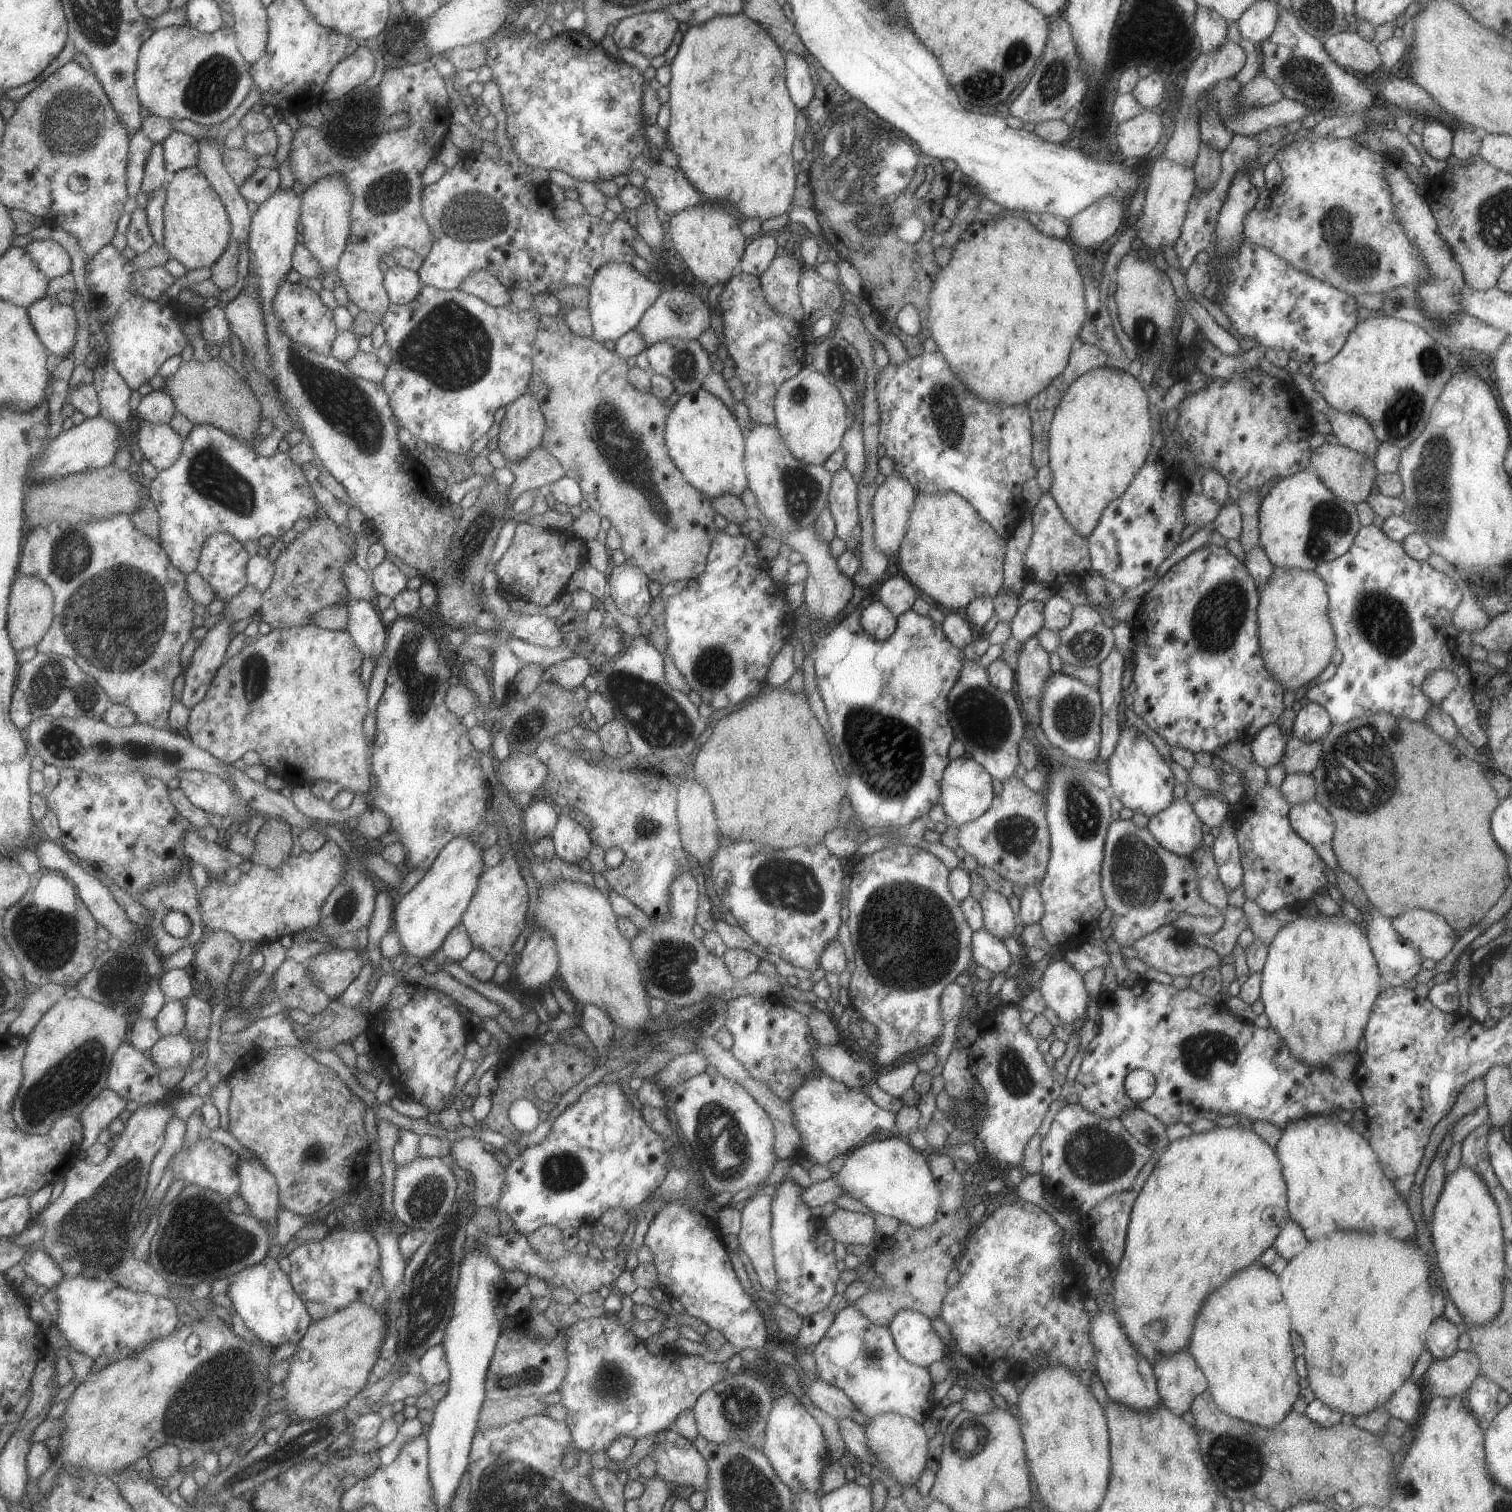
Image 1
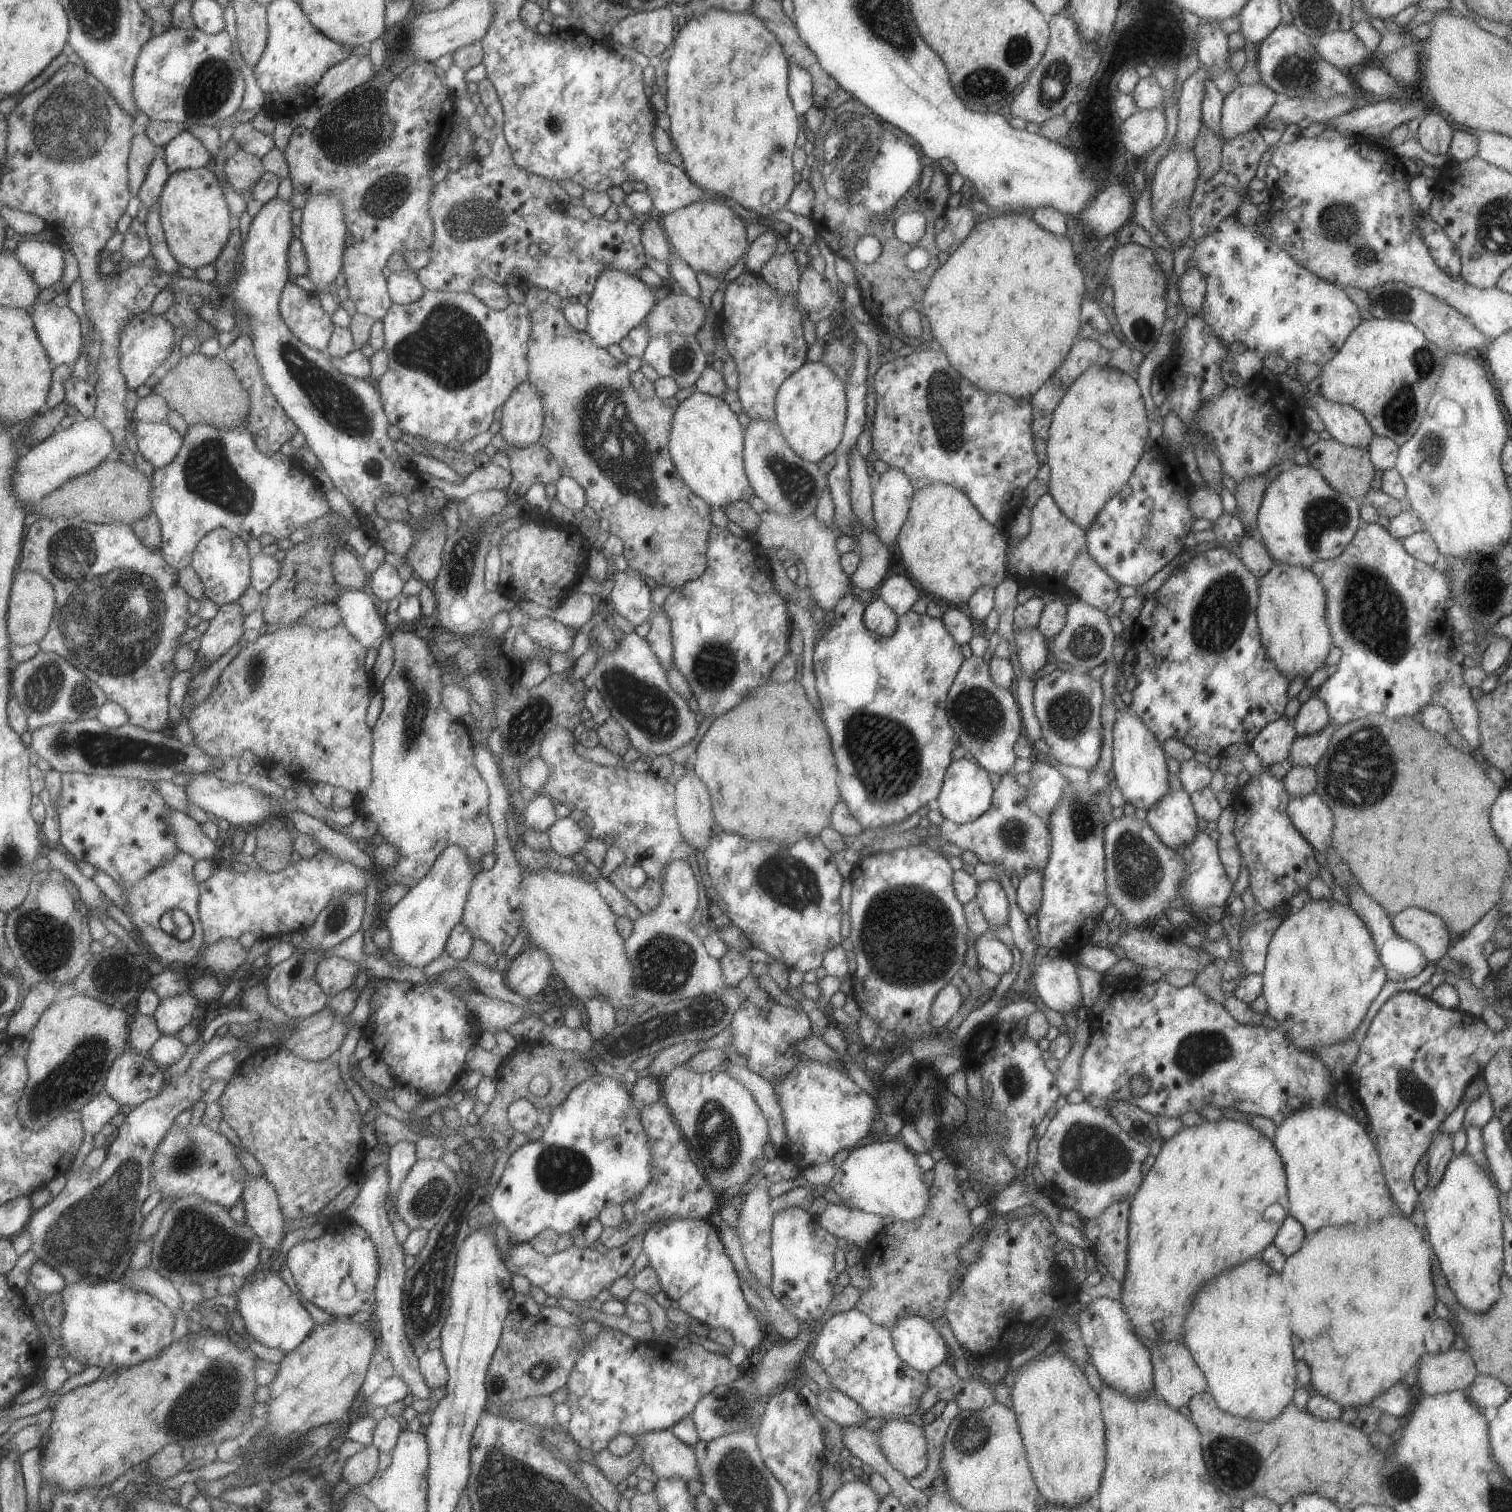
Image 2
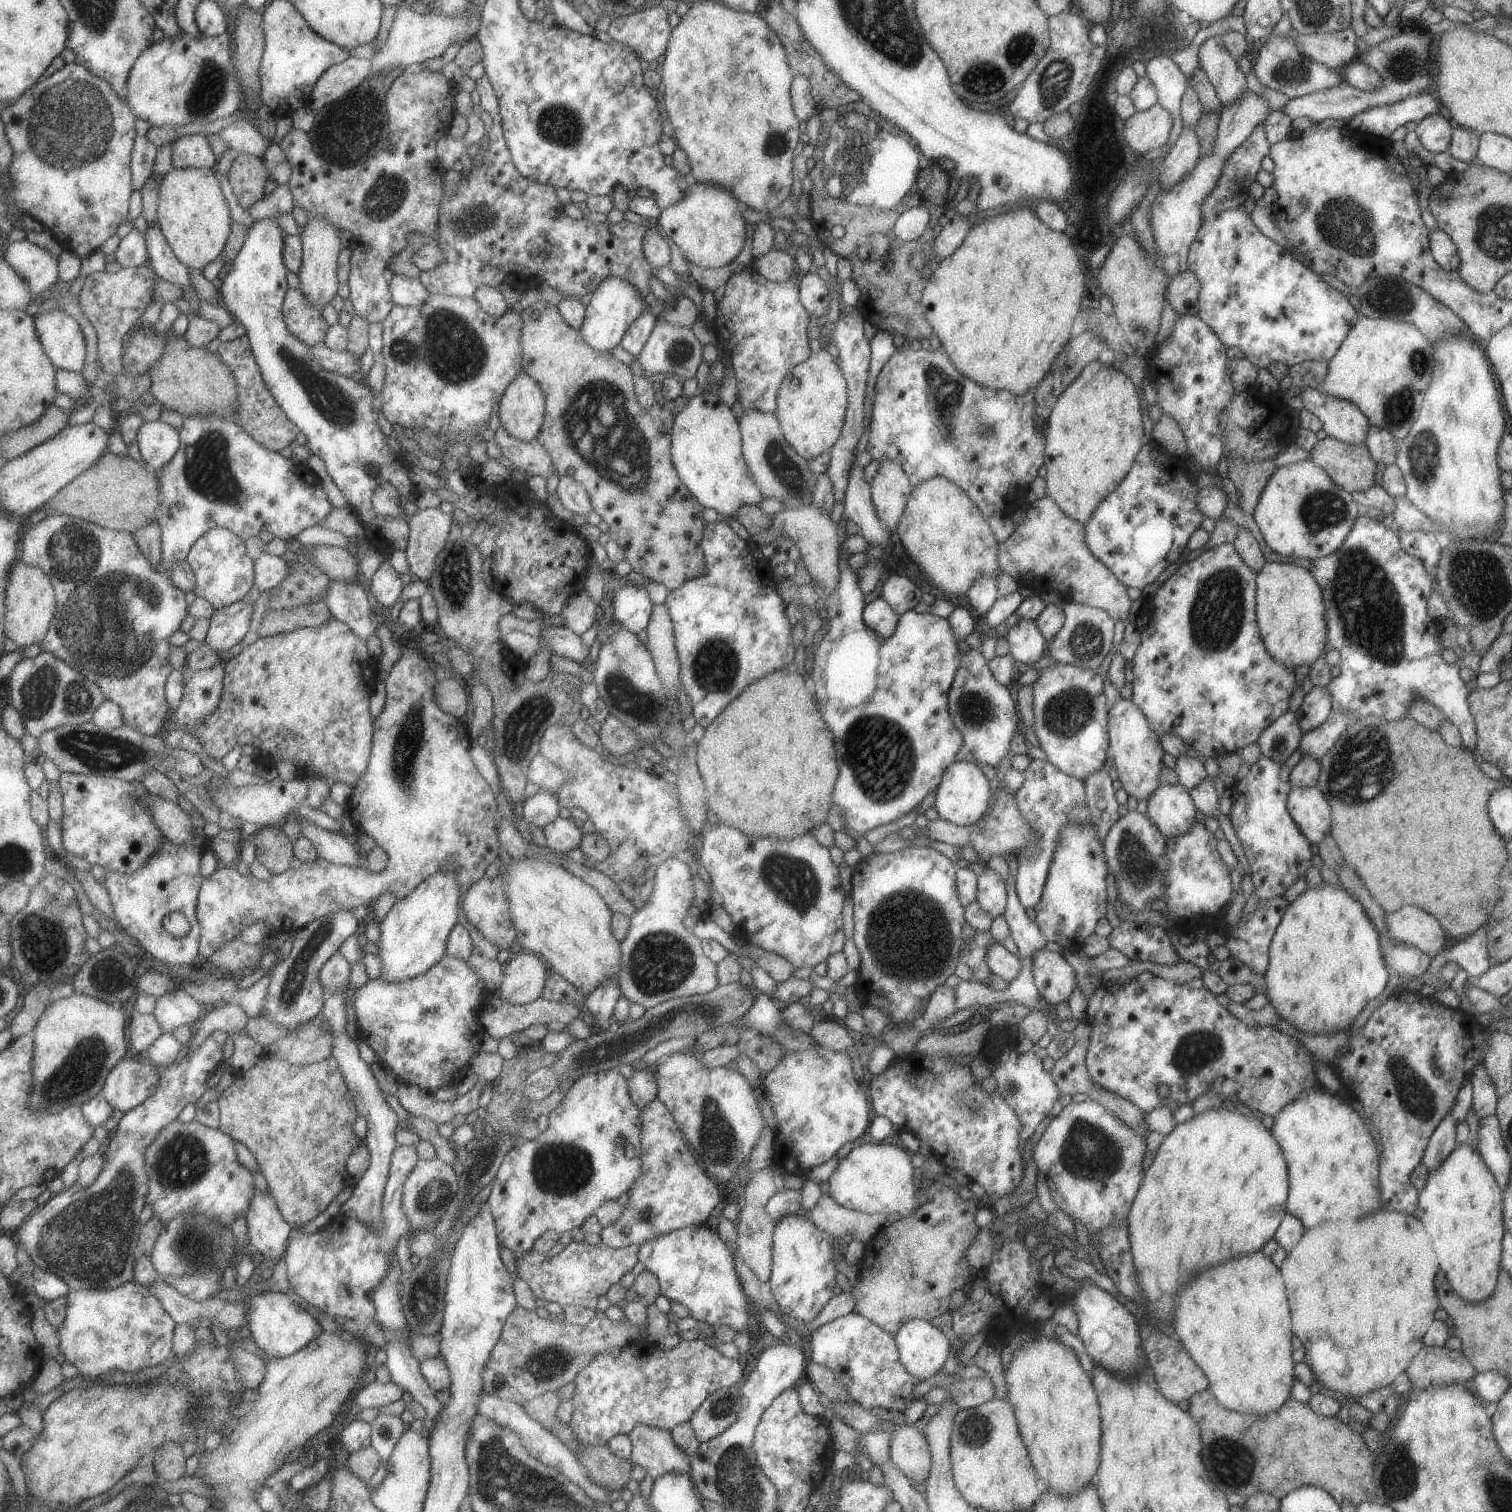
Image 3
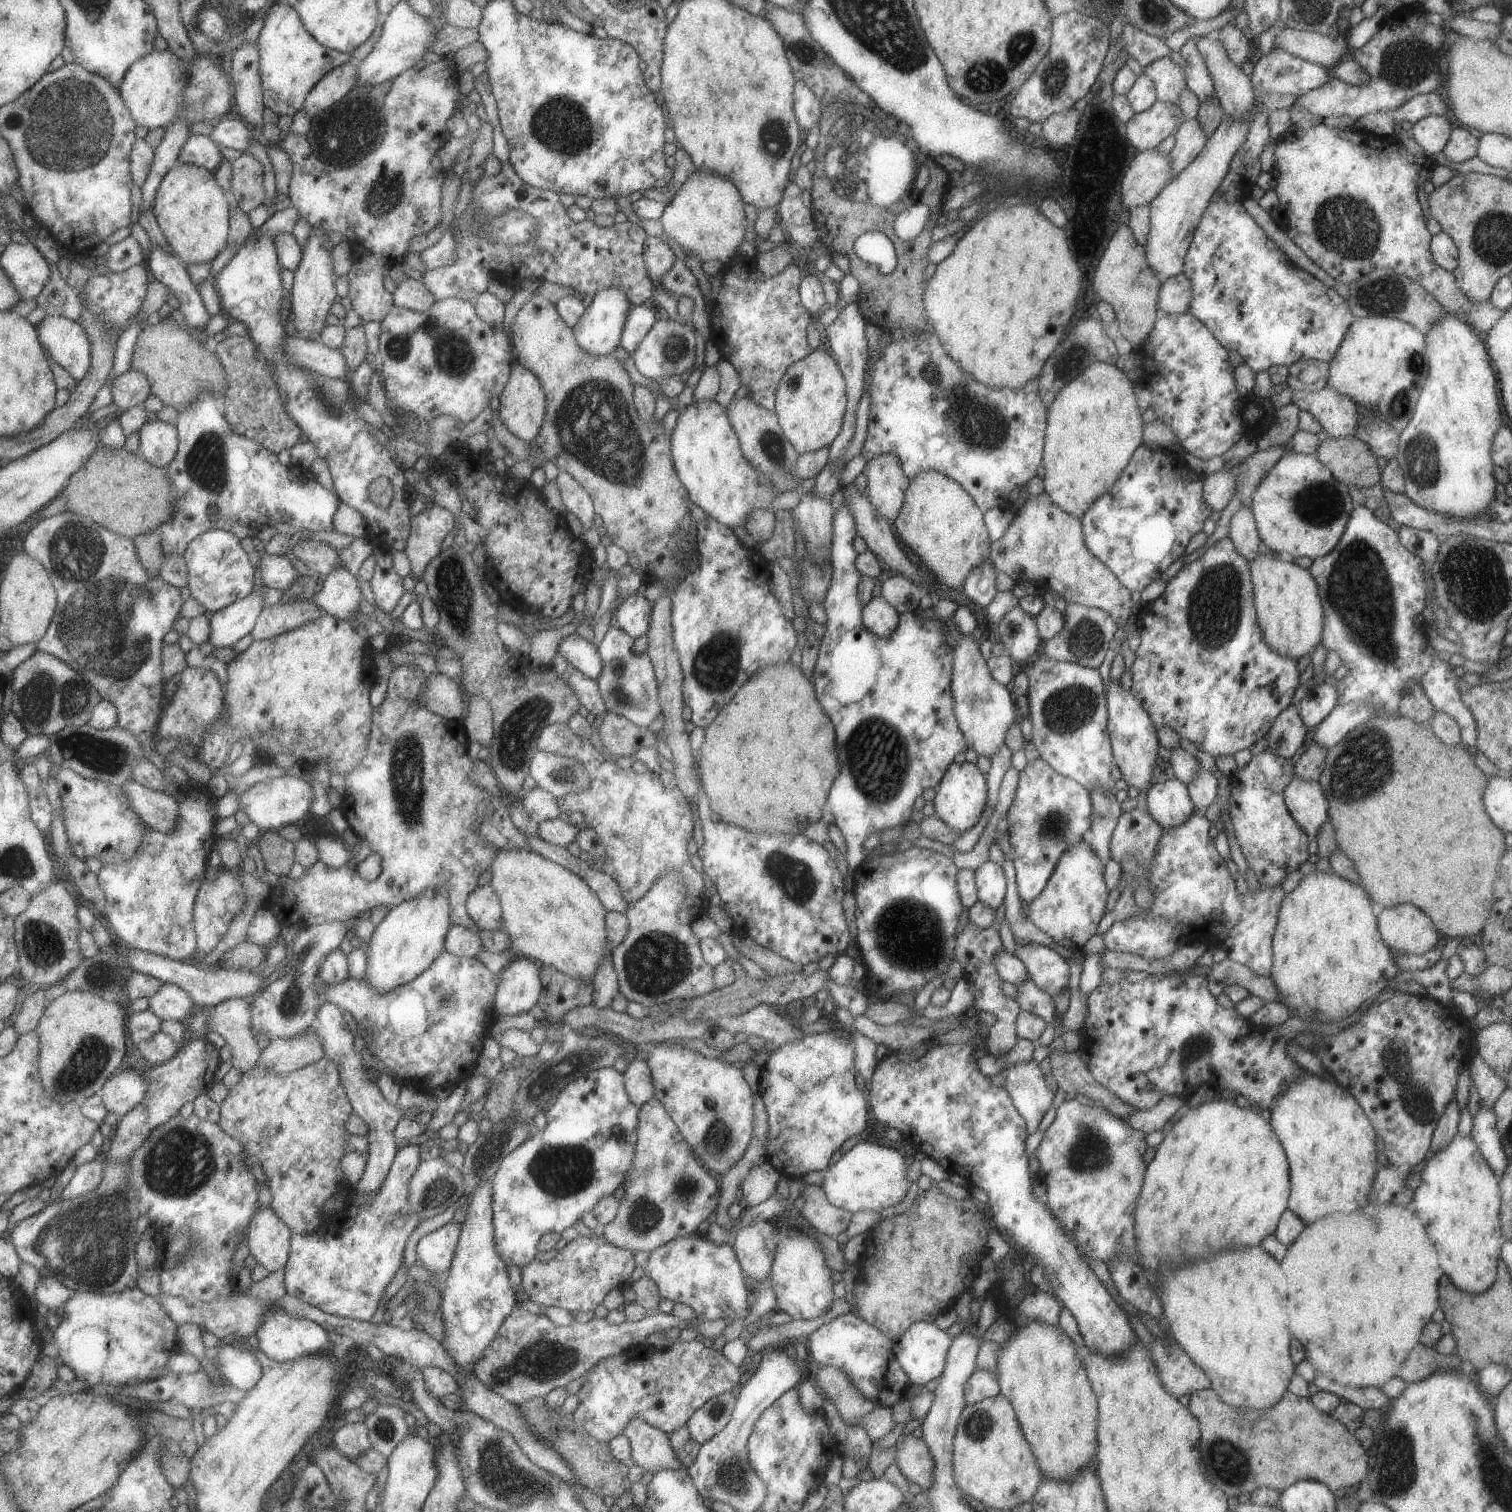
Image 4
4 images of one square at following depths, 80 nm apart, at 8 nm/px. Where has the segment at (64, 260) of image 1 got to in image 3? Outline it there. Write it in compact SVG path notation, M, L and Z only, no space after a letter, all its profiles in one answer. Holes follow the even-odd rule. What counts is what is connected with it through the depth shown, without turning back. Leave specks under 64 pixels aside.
M27 238L10 244L4 257L15 268L15 274L19 274L29 284L30 291L35 296L46 295L60 281L59 262L61 260Z

